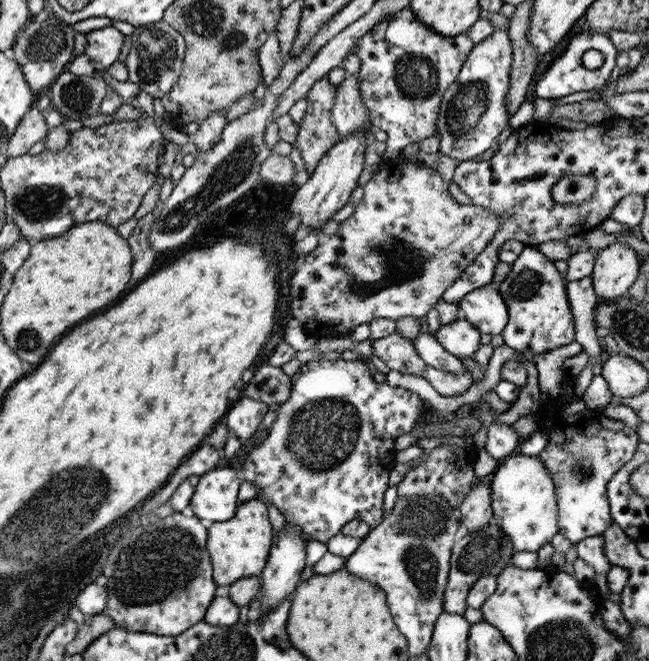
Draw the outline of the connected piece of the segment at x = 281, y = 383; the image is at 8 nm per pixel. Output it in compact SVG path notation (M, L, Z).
M264 365L248 378L248 386L241 395L252 400L265 401L266 404L284 403L291 395L291 376L280 367Z

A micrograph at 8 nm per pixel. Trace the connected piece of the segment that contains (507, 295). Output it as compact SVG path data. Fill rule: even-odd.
M526 246L511 265L511 271L497 289L509 310L509 321L502 331L505 344L527 355L539 355L572 344L574 317L566 292L567 282L537 246Z

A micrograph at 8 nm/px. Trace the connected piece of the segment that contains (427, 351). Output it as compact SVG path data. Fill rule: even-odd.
M426 327L419 330L413 344L418 356L426 366L436 370L453 372L454 374L466 371L461 360L450 354L436 340L435 335L427 331Z

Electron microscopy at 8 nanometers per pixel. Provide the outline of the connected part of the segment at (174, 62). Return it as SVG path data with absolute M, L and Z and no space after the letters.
M163 20L146 26L134 27L132 46L124 64L128 70L128 81L138 84L153 98L162 98L180 80L186 43L182 34Z

